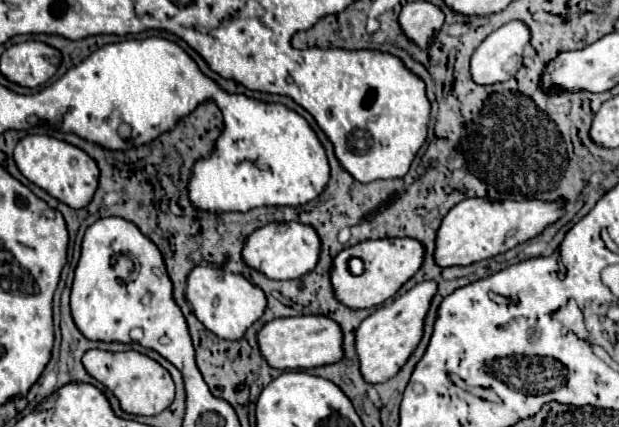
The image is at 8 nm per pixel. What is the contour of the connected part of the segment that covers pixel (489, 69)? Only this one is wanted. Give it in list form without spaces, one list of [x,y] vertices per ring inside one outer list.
[[[511,21],[475,49],[471,57],[471,79],[477,85],[493,85],[509,81],[521,67],[523,49],[529,43],[529,29],[521,21]]]

